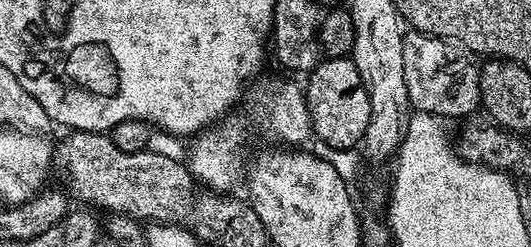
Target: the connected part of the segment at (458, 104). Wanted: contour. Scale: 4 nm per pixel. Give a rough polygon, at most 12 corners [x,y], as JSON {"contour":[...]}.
{"contour":[[403,36],[416,111],[450,119],[481,106],[479,66],[464,44]]}

